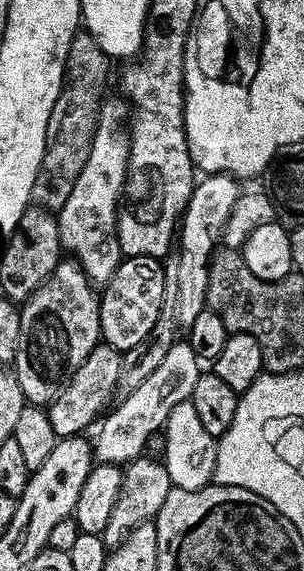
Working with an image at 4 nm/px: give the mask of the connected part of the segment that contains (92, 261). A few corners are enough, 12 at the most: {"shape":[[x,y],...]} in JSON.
{"shape":[[126,100],[102,102],[91,157],[56,216],[62,248],[107,284],[130,147]]}

